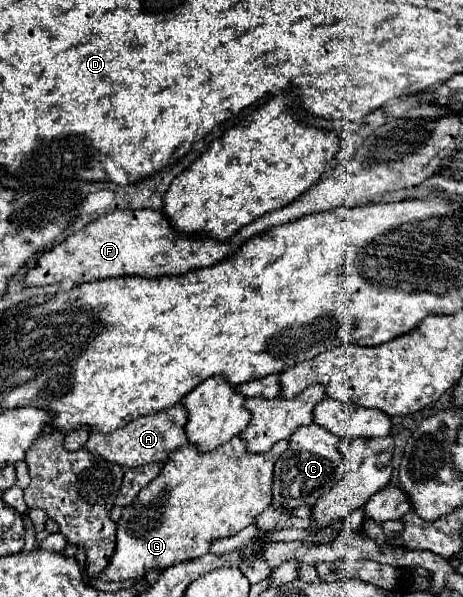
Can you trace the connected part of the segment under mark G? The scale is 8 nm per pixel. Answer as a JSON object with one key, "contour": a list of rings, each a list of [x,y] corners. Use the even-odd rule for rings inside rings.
{"contour":[[[236,435],[228,443],[220,445],[214,451],[198,451],[194,445],[176,449],[170,455],[160,475],[138,493],[136,501],[124,507],[124,513],[118,521],[116,531],[116,551],[110,557],[110,565],[102,571],[102,579],[108,581],[126,581],[126,579],[144,579],[144,573],[152,567],[172,567],[182,561],[190,561],[208,551],[208,543],[218,537],[228,537],[240,529],[252,525],[256,517],[272,503],[272,479],[274,463],[288,447],[288,439],[278,441],[274,449],[266,453],[248,453],[246,441]]]}

